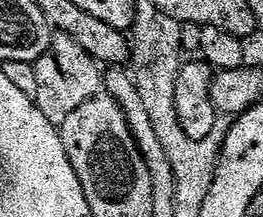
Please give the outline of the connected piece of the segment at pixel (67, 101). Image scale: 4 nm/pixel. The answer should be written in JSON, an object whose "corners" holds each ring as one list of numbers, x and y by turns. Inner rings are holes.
{"corners":[[66,33,53,34,46,54,35,62,33,70,36,79,35,105,42,110,42,116,55,125,61,124,80,105,101,94,104,85,101,66]]}

